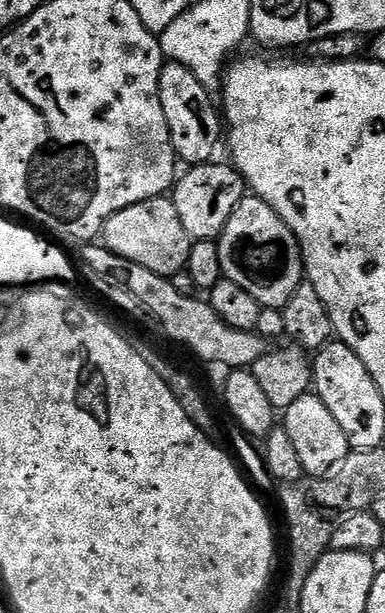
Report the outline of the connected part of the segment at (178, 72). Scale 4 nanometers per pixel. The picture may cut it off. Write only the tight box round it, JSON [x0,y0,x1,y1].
[159,61,223,167]

